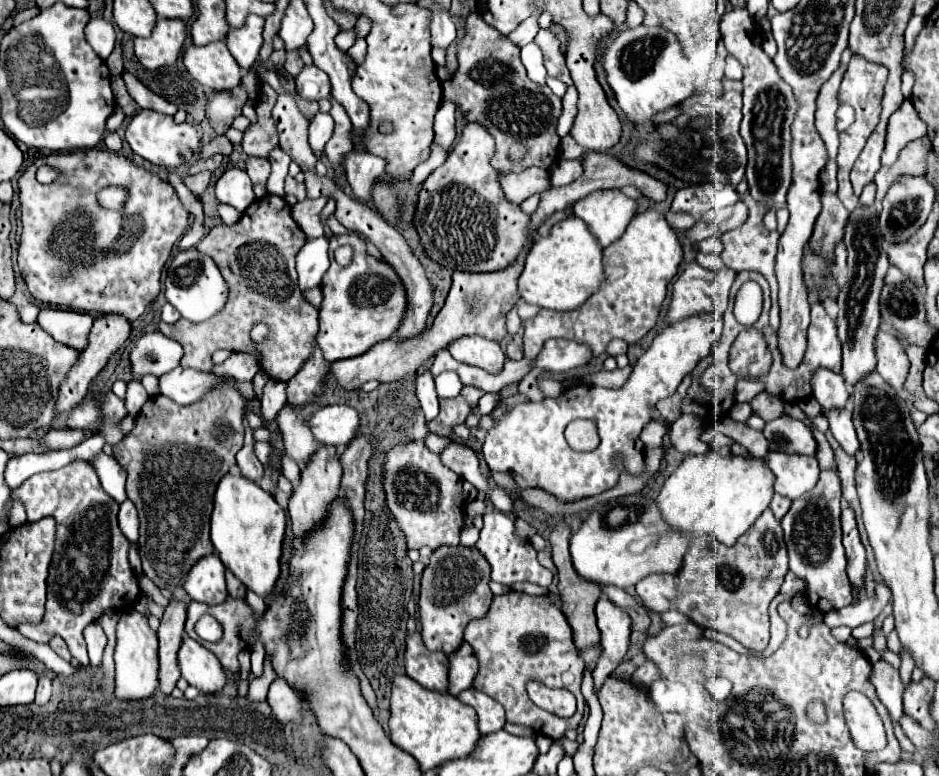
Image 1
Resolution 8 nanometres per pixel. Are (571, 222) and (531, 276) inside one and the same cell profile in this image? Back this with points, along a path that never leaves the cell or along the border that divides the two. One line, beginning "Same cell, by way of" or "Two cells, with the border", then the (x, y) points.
Same cell, by way of (574, 247), (543, 270)

